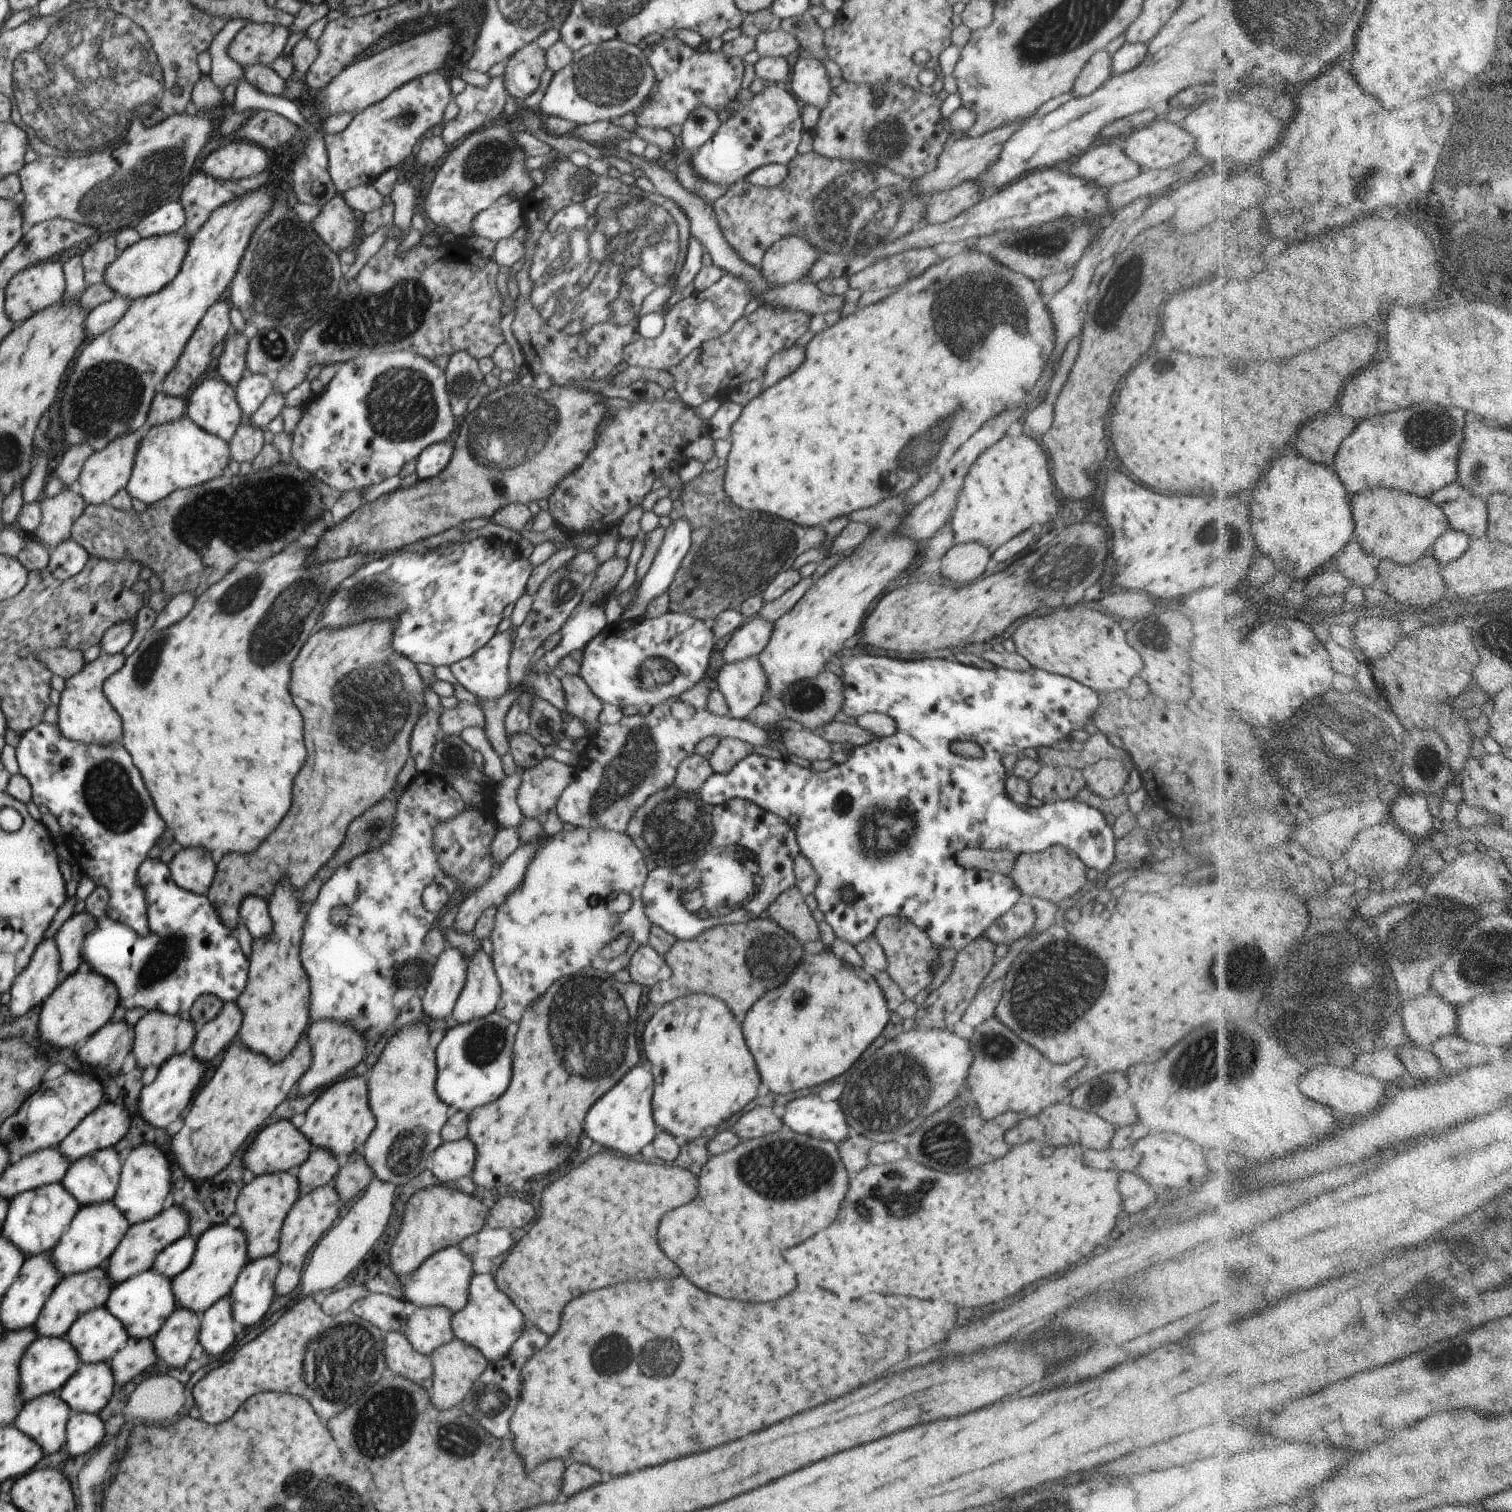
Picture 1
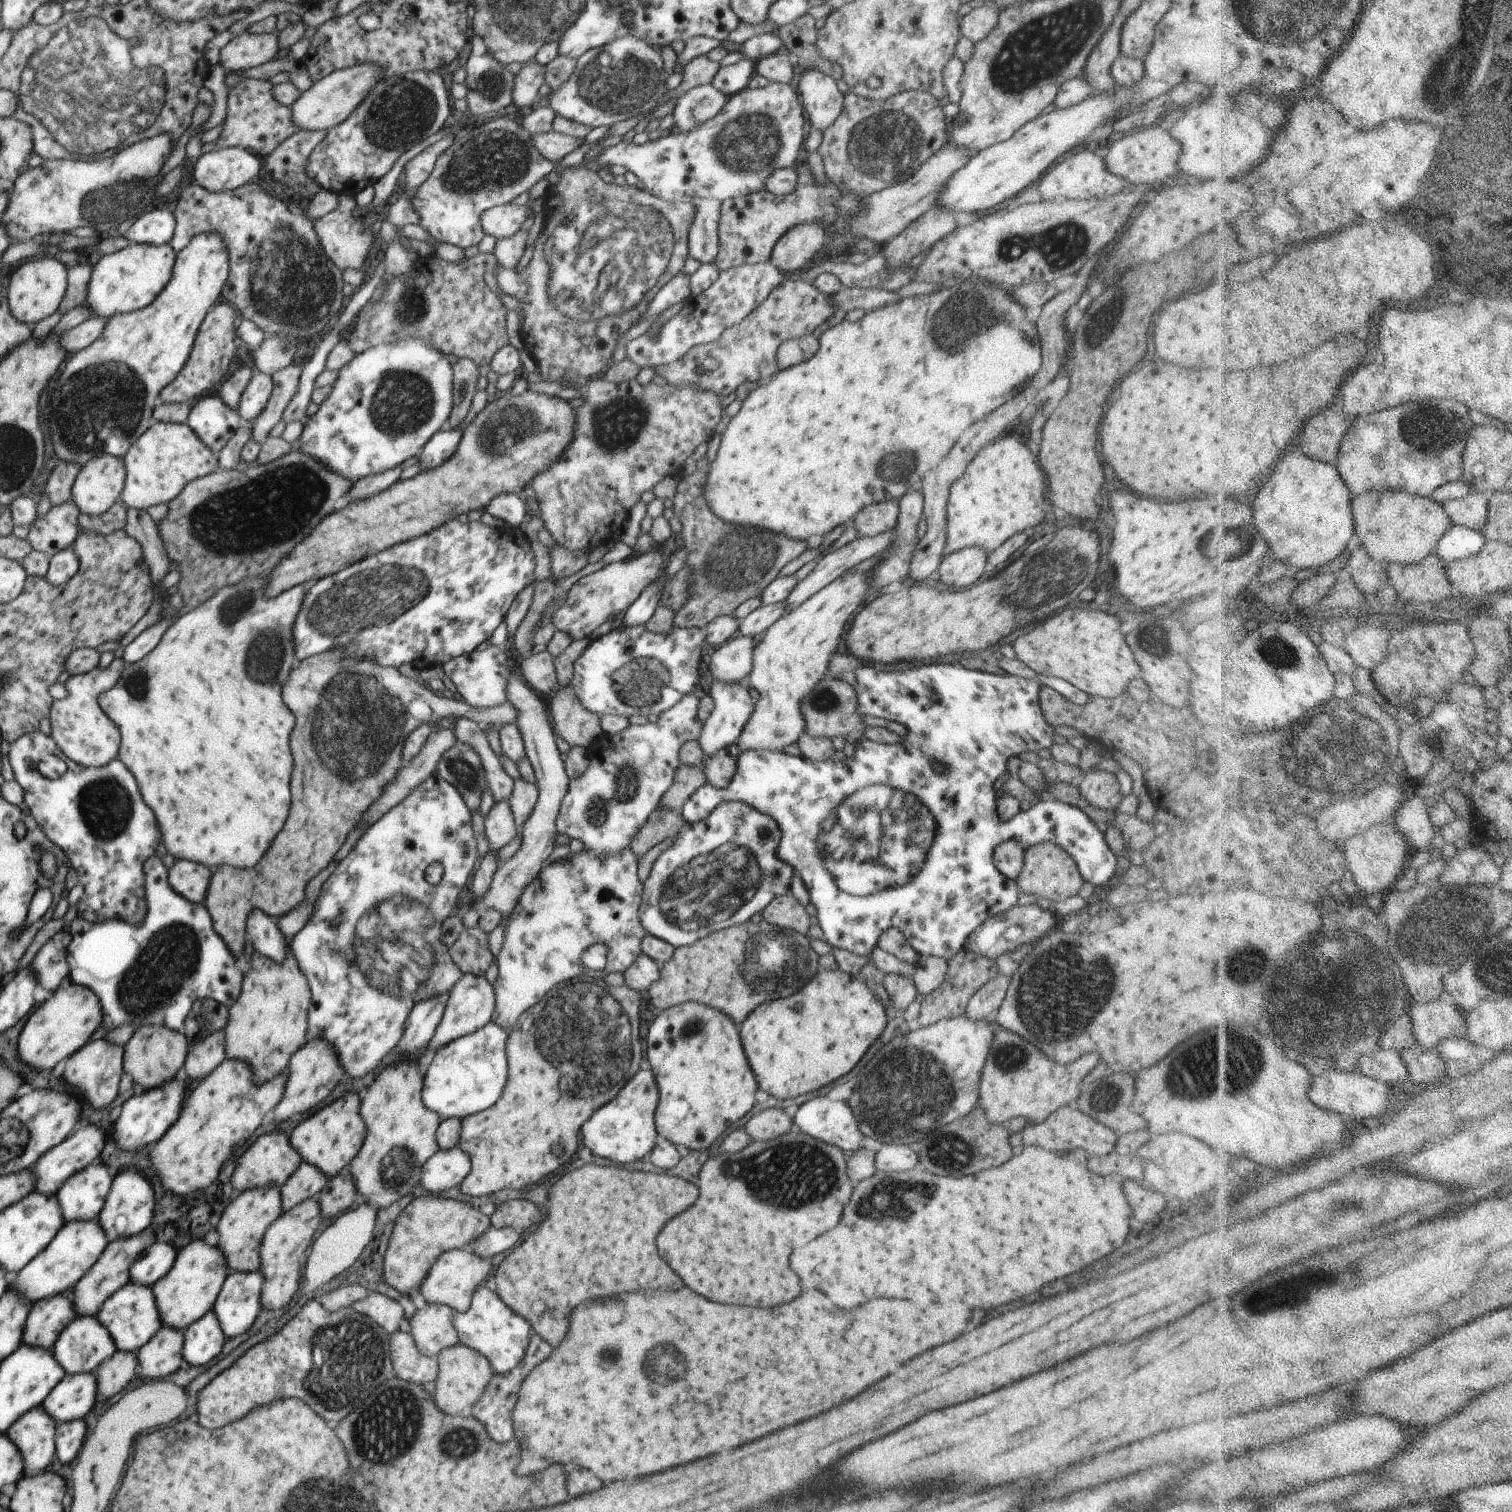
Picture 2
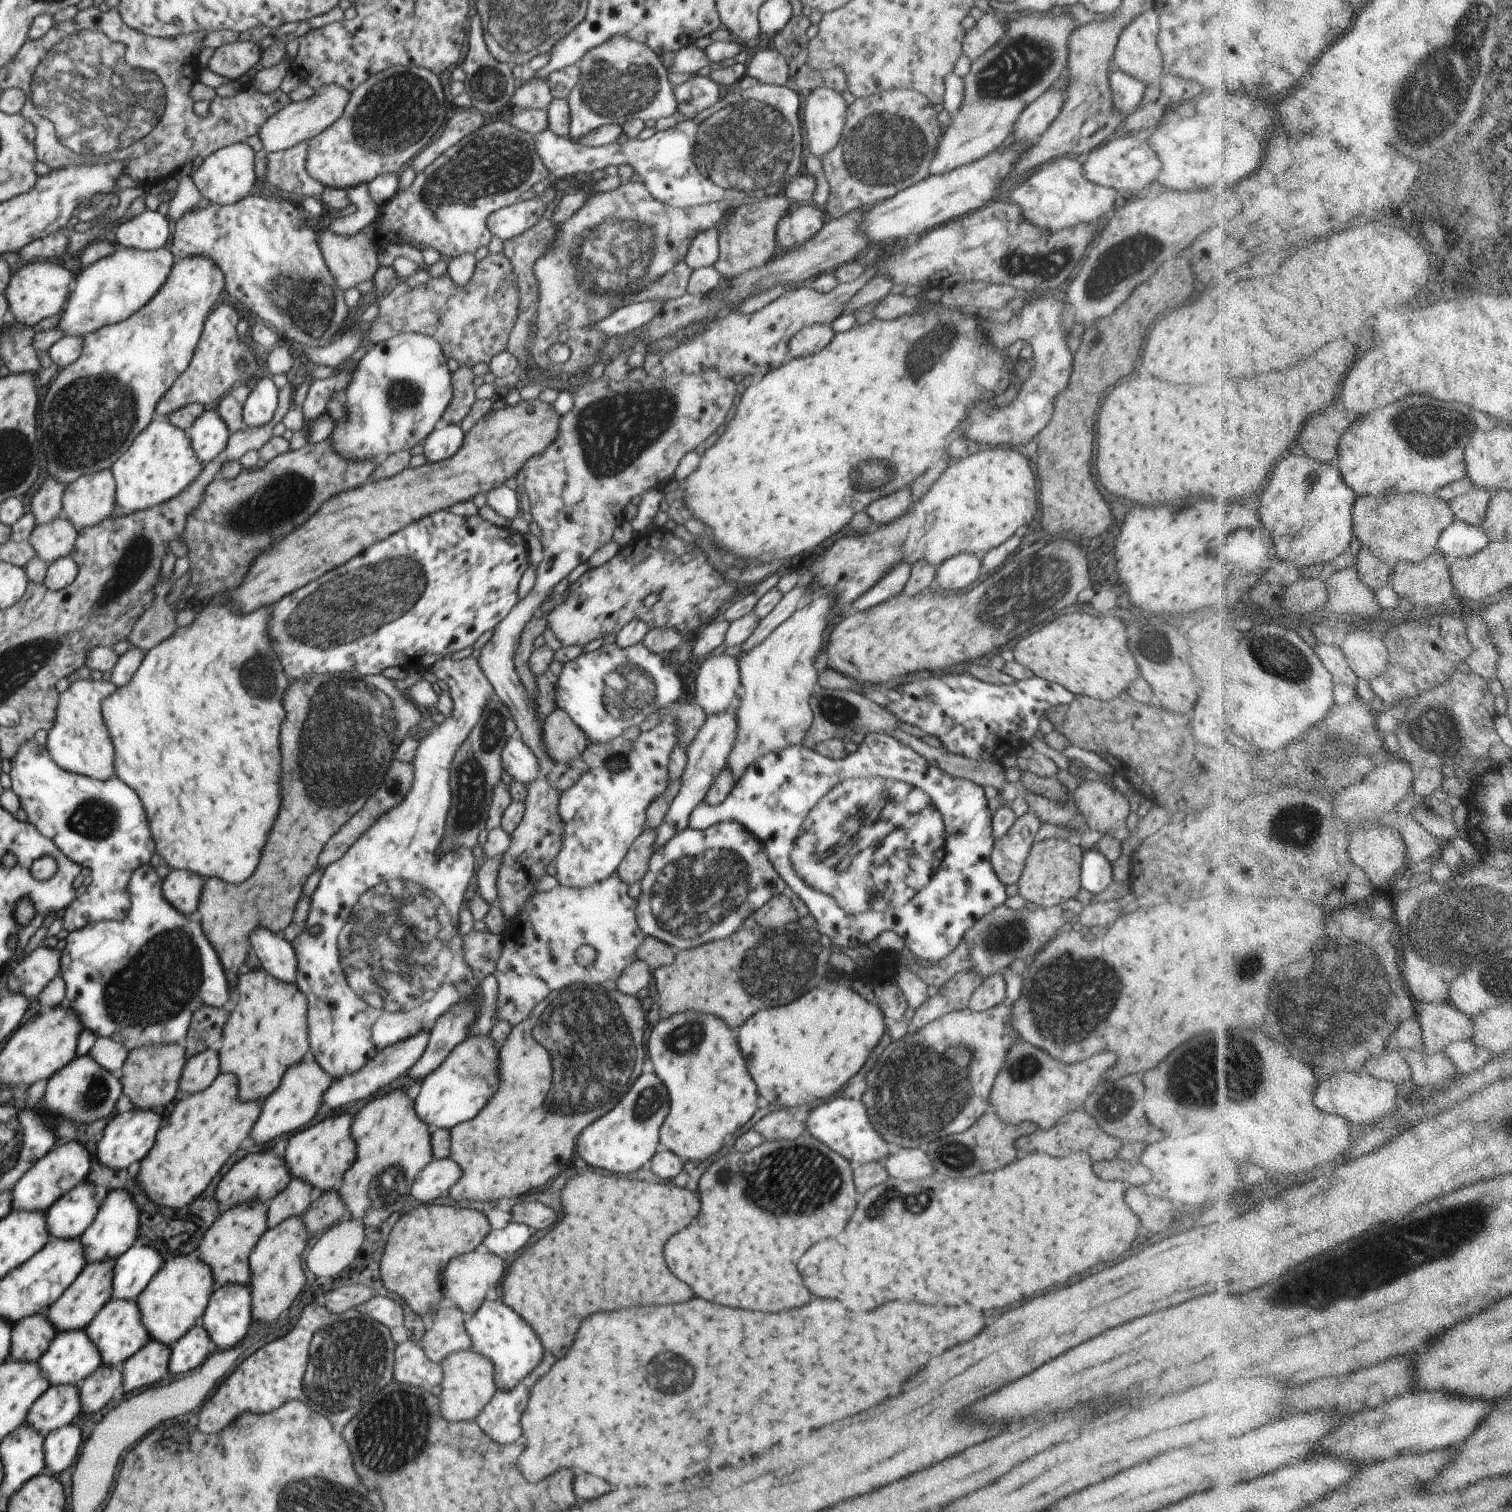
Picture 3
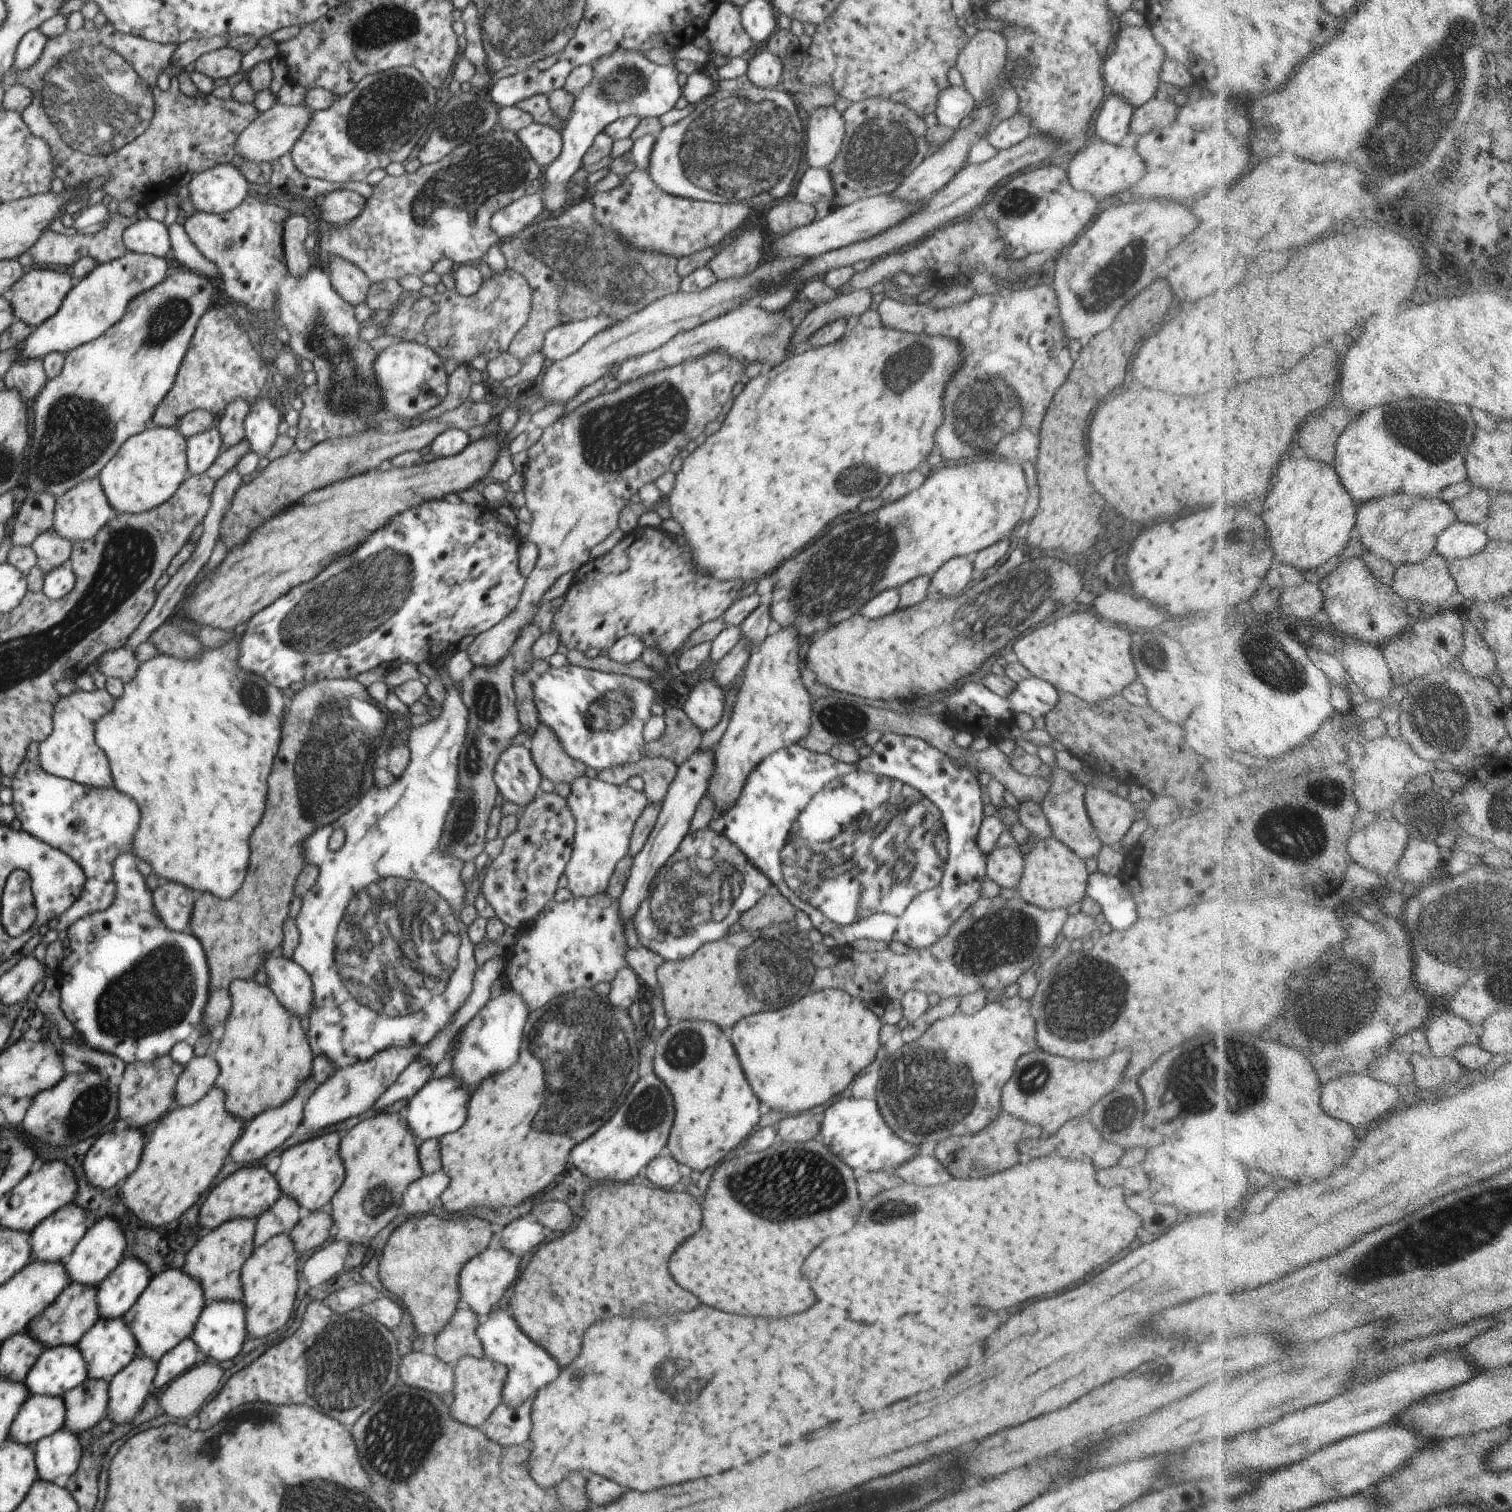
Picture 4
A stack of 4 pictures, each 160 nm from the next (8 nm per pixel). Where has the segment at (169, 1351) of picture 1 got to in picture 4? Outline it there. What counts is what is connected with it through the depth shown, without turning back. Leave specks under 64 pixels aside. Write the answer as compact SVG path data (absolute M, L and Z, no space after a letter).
M138 1353L130 1364L110 1378L108 1414L112 1414L110 1418L116 1424L130 1422L144 1400L150 1399L156 1373L157 1362Z

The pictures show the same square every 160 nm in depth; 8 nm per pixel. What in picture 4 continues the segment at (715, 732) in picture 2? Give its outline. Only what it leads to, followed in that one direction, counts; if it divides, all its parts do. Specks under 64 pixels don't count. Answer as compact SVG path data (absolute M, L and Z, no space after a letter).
M714 748L696 749L679 767L668 792L663 798L662 808L656 824L647 838L644 848L633 858L628 880L619 896L620 914L623 923L633 920L640 903L647 898L648 889L661 866L678 850L680 843L691 830L691 818L695 815L698 803L707 794L715 769Z

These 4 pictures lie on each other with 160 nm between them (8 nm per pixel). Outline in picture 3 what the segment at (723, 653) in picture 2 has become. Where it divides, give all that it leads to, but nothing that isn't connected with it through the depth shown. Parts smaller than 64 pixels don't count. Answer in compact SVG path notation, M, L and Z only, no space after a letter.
M725 653L714 654L705 658L702 662L698 675L696 676L696 703L698 703L708 715L719 713L735 706L736 694L741 690L741 678L739 671L739 660Z

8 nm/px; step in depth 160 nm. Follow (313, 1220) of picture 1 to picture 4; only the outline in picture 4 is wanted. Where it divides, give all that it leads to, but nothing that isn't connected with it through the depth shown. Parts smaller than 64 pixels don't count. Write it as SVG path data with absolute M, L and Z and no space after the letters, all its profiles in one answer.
M281 1232L257 1246L241 1266L240 1280L246 1309L246 1330L249 1338L262 1338L278 1332L292 1316L298 1292L299 1255L289 1233Z

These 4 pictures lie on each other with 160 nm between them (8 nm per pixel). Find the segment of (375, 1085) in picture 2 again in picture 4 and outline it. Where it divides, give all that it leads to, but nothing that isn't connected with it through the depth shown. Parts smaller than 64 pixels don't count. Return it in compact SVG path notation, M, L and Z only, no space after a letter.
M380 1111L379 1114L362 1119L343 1137L339 1146L339 1155L345 1166L345 1179L331 1198L331 1215L336 1226L334 1239L344 1239L350 1245L364 1244L394 1220L408 1185L423 1175L418 1146L415 1134L402 1121L399 1112Z

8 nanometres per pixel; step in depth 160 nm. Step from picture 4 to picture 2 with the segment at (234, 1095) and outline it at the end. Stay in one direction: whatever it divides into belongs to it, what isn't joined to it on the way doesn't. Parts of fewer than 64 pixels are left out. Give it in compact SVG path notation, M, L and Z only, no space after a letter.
M289 944L284 960L280 962L256 950L252 953L251 968L243 976L240 996L229 1007L225 1026L226 1056L248 1062L256 1076L256 1084L262 1084L264 1080L275 1077L276 1072L282 1072L292 1054L308 1040L307 1012L311 988Z

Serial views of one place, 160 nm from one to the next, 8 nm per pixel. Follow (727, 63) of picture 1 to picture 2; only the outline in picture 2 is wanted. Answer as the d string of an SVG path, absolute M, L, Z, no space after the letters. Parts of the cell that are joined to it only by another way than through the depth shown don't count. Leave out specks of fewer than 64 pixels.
M742 58L735 64L719 67L711 85L729 98L747 88L755 70L755 62L751 59Z

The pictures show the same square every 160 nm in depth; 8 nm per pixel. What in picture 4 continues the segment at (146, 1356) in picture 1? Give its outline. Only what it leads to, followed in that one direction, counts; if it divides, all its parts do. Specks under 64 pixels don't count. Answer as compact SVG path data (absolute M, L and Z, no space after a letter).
M88 1377L81 1385L63 1394L65 1426L73 1433L96 1426L109 1410L109 1381Z

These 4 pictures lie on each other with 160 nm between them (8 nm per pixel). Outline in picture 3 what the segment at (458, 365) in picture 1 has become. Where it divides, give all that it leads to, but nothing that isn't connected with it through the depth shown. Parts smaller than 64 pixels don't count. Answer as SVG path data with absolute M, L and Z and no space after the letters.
M467 366L458 367L453 373L453 398L451 404L443 414L440 424L460 424L462 419L470 412L474 404L474 372Z

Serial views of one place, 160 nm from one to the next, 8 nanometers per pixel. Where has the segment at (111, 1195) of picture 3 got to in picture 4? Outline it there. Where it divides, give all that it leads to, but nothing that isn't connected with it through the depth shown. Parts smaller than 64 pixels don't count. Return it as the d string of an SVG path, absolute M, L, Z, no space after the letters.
M103 1216L97 1220L80 1239L76 1248L64 1262L71 1283L82 1283L85 1285L99 1284L120 1264L126 1252L126 1237L119 1222L110 1216Z

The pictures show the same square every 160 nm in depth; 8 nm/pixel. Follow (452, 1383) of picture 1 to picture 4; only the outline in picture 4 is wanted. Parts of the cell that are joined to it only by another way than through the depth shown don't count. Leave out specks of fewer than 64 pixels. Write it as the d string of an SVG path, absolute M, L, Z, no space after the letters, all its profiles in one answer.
M463 1356L454 1364L454 1400L449 1406L450 1416L462 1424L482 1429L486 1419L502 1402L502 1389L506 1380L507 1368L488 1357L474 1358Z

